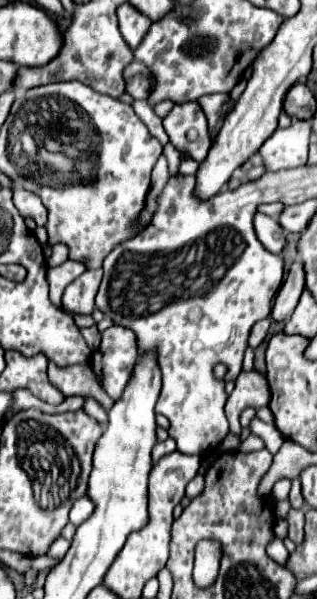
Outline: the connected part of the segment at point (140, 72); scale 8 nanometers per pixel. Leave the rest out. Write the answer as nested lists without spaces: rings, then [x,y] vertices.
[[[132,61],[124,69],[124,81],[126,81],[126,93],[128,95],[132,95],[134,99],[148,99],[152,81],[150,81],[150,73],[148,73],[146,65]]]

